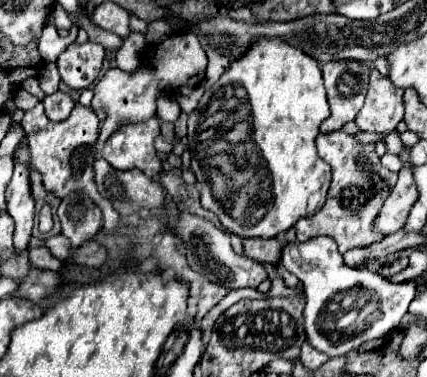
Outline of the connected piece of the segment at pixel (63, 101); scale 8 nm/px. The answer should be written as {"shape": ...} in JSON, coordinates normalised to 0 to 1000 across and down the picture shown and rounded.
{"shape":[[[133,239],[129,249],[105,255],[101,276],[105,276],[105,302],[115,308],[115,318],[143,324],[143,318],[152,318],[166,302],[166,292],[176,281],[176,265],[157,244]]]}

